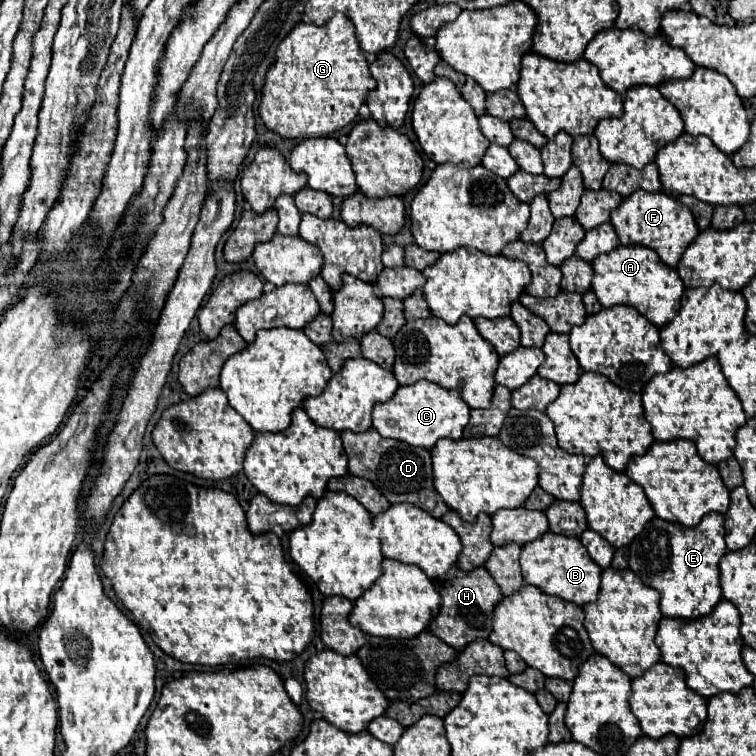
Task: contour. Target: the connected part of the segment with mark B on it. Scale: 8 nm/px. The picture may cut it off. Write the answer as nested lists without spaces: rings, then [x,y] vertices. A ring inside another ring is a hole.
[[[545,532],[537,540],[521,546],[519,562],[521,562],[525,584],[533,584],[549,596],[559,596],[577,606],[589,604],[597,598],[599,582],[601,582],[601,568],[589,558],[579,538]]]

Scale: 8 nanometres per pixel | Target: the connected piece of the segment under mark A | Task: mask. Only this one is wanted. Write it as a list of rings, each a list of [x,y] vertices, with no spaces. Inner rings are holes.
[[[617,246],[607,254],[601,254],[593,260],[593,292],[605,308],[615,304],[627,304],[639,310],[649,322],[655,326],[663,326],[673,320],[677,314],[677,306],[681,302],[681,294],[685,290],[681,278],[677,278],[677,270],[661,262],[659,254],[653,248],[645,246]]]

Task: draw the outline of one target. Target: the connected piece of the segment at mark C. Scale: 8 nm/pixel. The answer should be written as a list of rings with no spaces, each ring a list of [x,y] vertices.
[[[419,380],[411,386],[399,386],[387,402],[375,404],[373,408],[373,428],[383,438],[397,438],[425,450],[431,450],[439,438],[459,440],[467,422],[469,406],[459,398],[459,394],[429,380]]]

